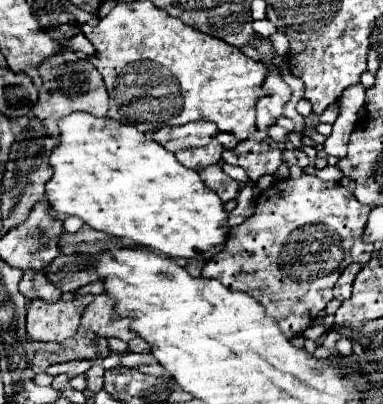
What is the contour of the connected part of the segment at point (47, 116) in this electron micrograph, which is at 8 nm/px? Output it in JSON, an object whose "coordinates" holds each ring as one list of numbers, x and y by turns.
{"coordinates":[[61,51,53,57,47,57,37,69,43,79,43,87,41,87,37,105,33,105,33,117,45,125,49,135,57,137,59,135,57,119,71,115,73,111,87,111,95,117,107,115,107,109,109,109,107,89,105,89,105,83,101,81,101,73,97,73,97,69,89,59,81,59,73,51]]}

